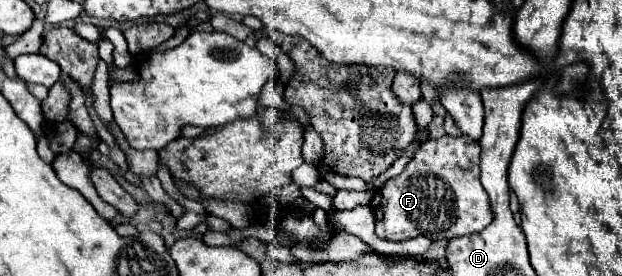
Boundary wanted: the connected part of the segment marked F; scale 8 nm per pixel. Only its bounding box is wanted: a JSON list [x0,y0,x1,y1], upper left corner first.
[370,135,492,241]

